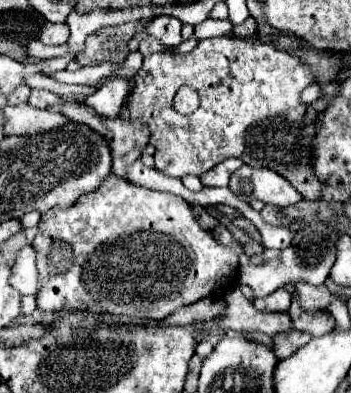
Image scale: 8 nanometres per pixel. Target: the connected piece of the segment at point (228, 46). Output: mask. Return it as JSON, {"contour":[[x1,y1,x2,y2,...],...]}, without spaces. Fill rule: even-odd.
{"contour":[[214,37,202,39,200,45,184,57,172,53,152,53,150,57,146,57,142,69,134,77,134,87,128,95,126,107,134,123,146,121,150,131,150,143,156,147,154,159,158,171,172,177,198,177,222,163,224,159,238,157,250,167,274,169,276,173,286,177,294,185,294,189,302,193,304,199,314,201,320,199,320,189,324,185,314,177,310,169,312,139,316,129,314,123,306,125,306,107,304,103,300,103,300,93,310,83,314,83,312,71,300,59,292,57,286,51,280,51,260,41,250,43,236,37],[182,85,196,89,200,95,200,107,192,115,180,115,172,107,174,93]]}

